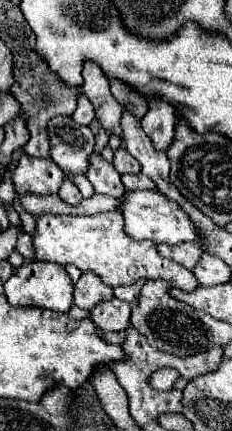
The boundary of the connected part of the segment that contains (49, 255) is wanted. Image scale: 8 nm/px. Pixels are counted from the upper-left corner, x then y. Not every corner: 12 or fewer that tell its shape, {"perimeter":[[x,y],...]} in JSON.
{"perimeter":[[118,211],[40,215],[36,261],[106,285],[140,277],[190,291],[192,271],[122,233]]}

